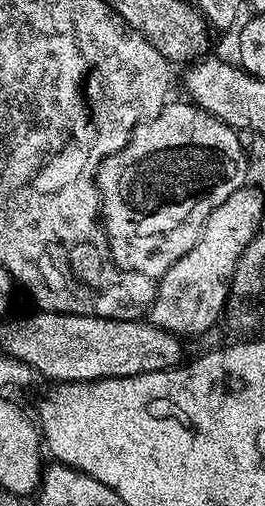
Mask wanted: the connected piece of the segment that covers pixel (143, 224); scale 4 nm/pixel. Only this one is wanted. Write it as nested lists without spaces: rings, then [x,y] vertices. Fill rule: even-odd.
[[[169,101],[155,118],[146,119],[144,123],[140,123],[133,130],[127,145],[123,145],[123,149],[119,149],[116,155],[109,155],[106,159],[101,160],[101,168],[97,170],[97,187],[101,191],[100,220],[105,228],[105,236],[109,238],[109,252],[113,254],[114,263],[119,264],[124,271],[143,273],[155,281],[160,279],[163,273],[167,273],[167,269],[171,269],[171,265],[175,265],[175,261],[179,261],[179,257],[183,257],[183,253],[187,253],[187,249],[191,249],[191,245],[195,245],[207,217],[211,217],[211,213],[215,209],[219,209],[219,205],[223,205],[223,201],[227,201],[227,197],[231,197],[231,193],[246,186],[245,151],[241,148],[241,139],[242,136],[232,127],[228,127],[213,115],[208,115],[200,107],[195,107],[188,101],[182,101],[182,103]]]

